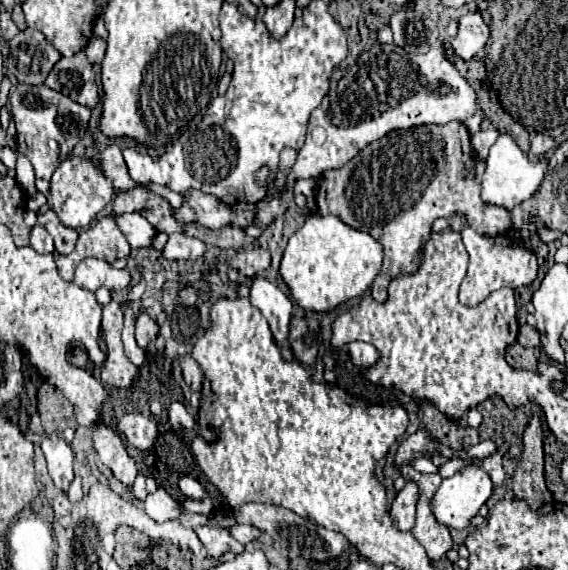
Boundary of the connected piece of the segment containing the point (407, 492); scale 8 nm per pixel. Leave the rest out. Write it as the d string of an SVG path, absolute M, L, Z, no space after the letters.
M405 482L403 490L391 504L391 518L399 530L411 530L415 524L415 506L417 506L419 486L417 482Z

